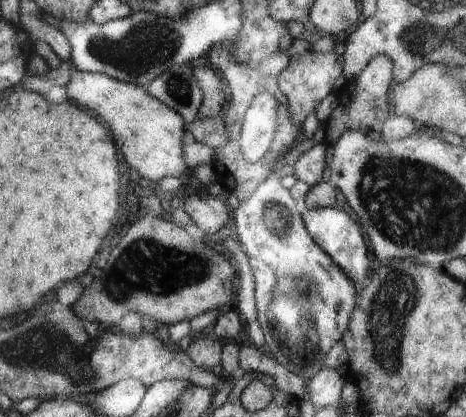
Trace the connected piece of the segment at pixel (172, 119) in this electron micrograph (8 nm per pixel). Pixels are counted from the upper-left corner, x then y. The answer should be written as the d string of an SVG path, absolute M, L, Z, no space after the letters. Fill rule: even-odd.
M77 70L66 88L70 90L68 96L72 100L94 110L110 126L124 158L140 172L146 183L152 182L158 189L158 182L166 176L178 179L188 170L184 159L184 132L188 124L178 112L152 96L146 87L117 80L105 73Z

